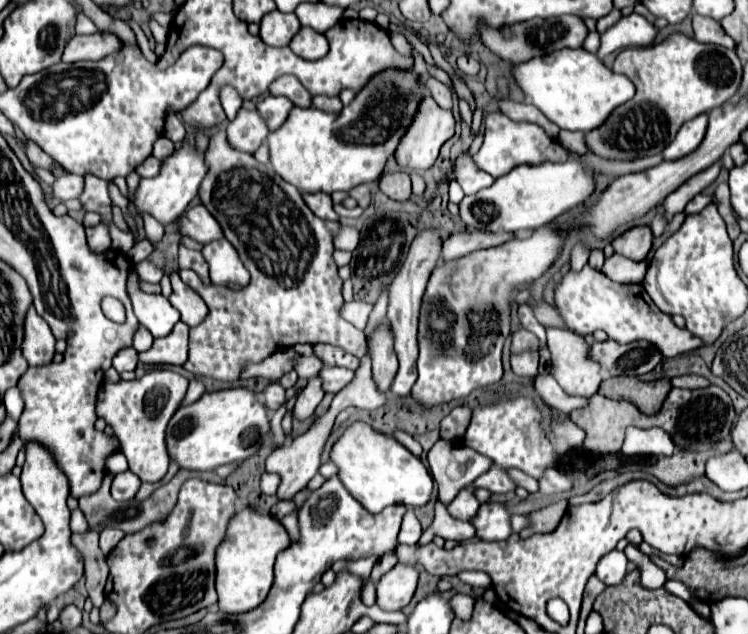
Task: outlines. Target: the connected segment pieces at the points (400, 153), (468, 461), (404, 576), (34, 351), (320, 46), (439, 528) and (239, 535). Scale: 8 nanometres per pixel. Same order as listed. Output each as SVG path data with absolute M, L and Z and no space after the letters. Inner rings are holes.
M429 96L429 100L425 100L425 104L421 104L421 112L417 112L417 122L413 122L409 126L409 134L405 134L401 138L401 144L397 146L395 152L395 160L403 170L409 172L419 172L419 170L429 170L437 156L439 156L439 148L455 134L455 118L451 112L445 112L443 108L439 108L435 104L435 100Z
M437 440L429 450L429 472L439 486L439 500L443 506L453 500L461 488L473 484L489 468L485 456L469 448L457 448L455 442Z
M397 564L391 568L377 584L377 604L383 610L401 610L405 608L419 582L419 570L411 564Z
M31 306L25 318L25 340L23 340L23 356L29 366L47 366L55 356L55 336L47 328L47 322L37 316Z
M301 28L295 36L295 40L289 44L289 48L305 60L319 60L329 52L327 38L319 32L315 32L313 28Z
M439 500L435 502L435 520L431 524L429 530L423 532L423 536L419 538L419 544L427 544L431 542L435 536L441 536L445 540L459 540L459 542L465 542L465 540L473 540L477 536L475 532L475 526L469 524L469 522L461 522L457 518L453 518L441 504Z
M243 508L239 516L233 516L229 524L229 532L225 536L225 544L217 550L217 592L219 592L219 608L223 614L245 614L263 604L265 596L273 586L273 566L279 552L289 548L289 536L279 520L273 516L261 516L251 508Z

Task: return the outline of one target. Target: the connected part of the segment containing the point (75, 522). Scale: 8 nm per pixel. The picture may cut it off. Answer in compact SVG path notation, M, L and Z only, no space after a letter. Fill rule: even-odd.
M77 508L77 510L73 510L71 512L71 530L73 532L87 532L87 522L85 522L85 516L83 516L83 512Z

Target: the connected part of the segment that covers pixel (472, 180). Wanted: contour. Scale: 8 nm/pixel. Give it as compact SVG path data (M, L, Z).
M461 150L459 156L453 160L453 180L463 188L465 196L477 194L479 190L483 190L495 182L491 174L487 174L473 162L473 158L467 150Z

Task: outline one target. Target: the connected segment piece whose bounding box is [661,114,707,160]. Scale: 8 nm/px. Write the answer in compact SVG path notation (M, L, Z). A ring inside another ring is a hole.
M707 114L697 116L697 120L689 120L681 126L677 138L669 144L669 148L663 150L663 160L679 160L687 154L691 154L703 140L707 130Z

